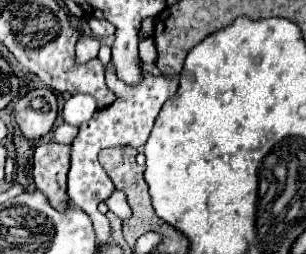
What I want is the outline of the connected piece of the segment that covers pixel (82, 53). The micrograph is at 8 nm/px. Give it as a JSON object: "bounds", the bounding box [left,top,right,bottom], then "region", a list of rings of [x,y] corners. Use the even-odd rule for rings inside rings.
{"bounds":[76,36,100,64],"region":[[[82,36],[76,44],[76,62],[78,64],[86,64],[88,60],[96,58],[98,56],[98,48],[100,48],[100,42],[92,36]]]}

